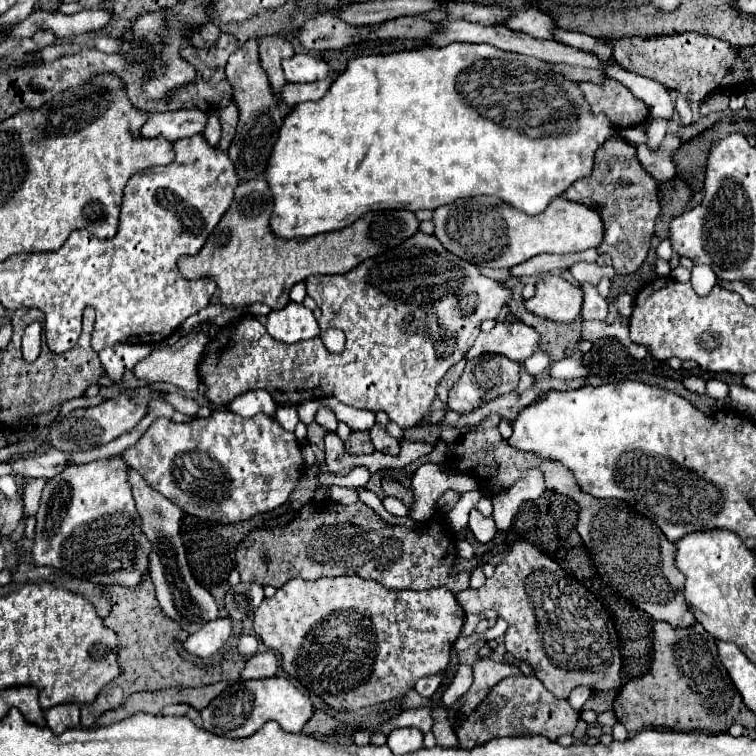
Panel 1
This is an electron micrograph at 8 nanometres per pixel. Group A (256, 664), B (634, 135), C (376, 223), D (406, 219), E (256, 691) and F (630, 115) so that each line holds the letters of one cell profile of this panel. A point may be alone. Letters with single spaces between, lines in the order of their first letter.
A
B
C D
E
F

